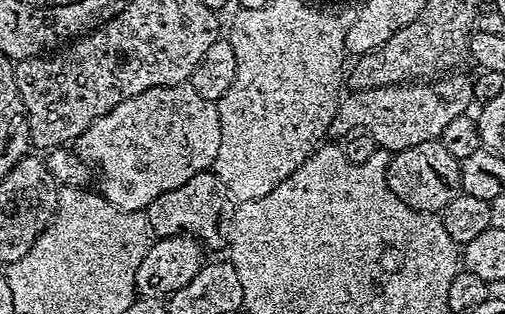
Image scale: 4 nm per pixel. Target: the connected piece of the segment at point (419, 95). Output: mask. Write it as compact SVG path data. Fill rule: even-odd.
M464 73L450 75L430 78L425 82L369 88L367 92L347 91L347 96L345 93L339 99L333 131L350 132L353 128L359 128L378 143L375 145L379 149L391 154L408 150L408 146L420 146L420 142L438 140L444 126L448 126L452 118L463 115L469 109L466 107L474 96L474 84Z

